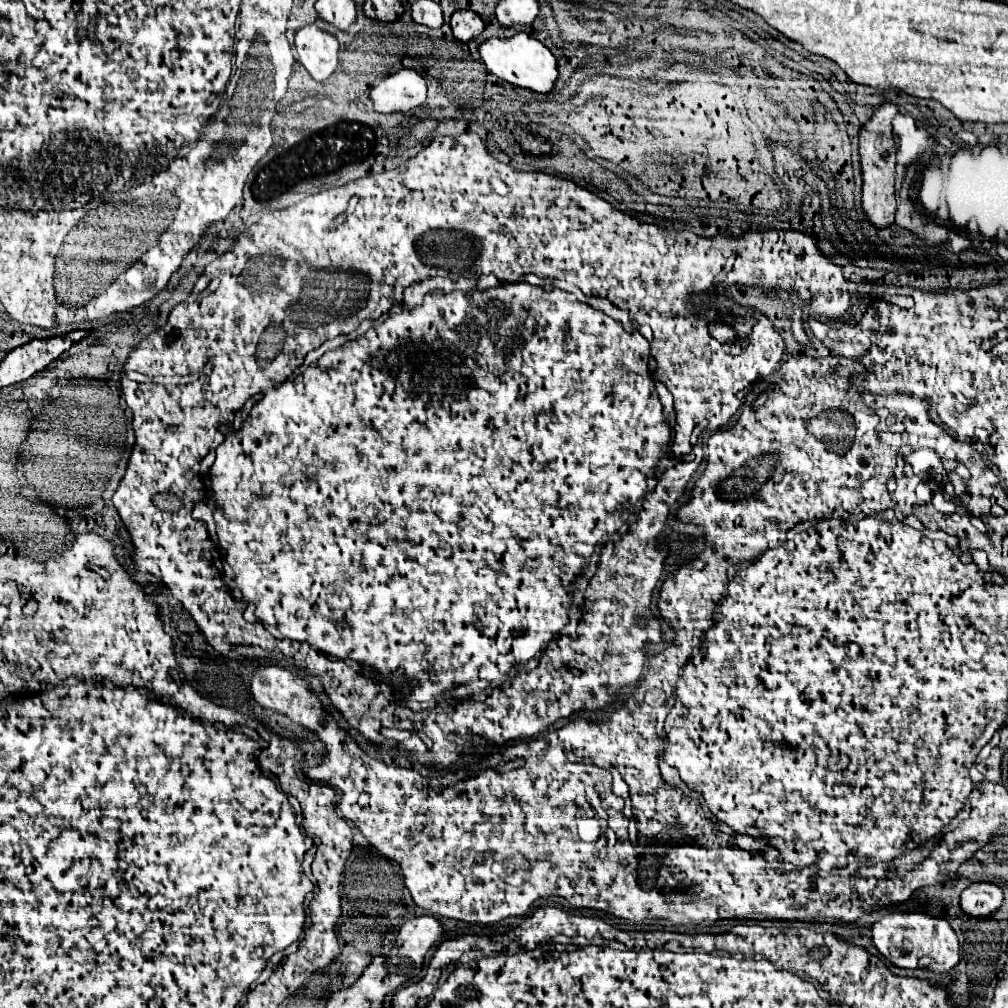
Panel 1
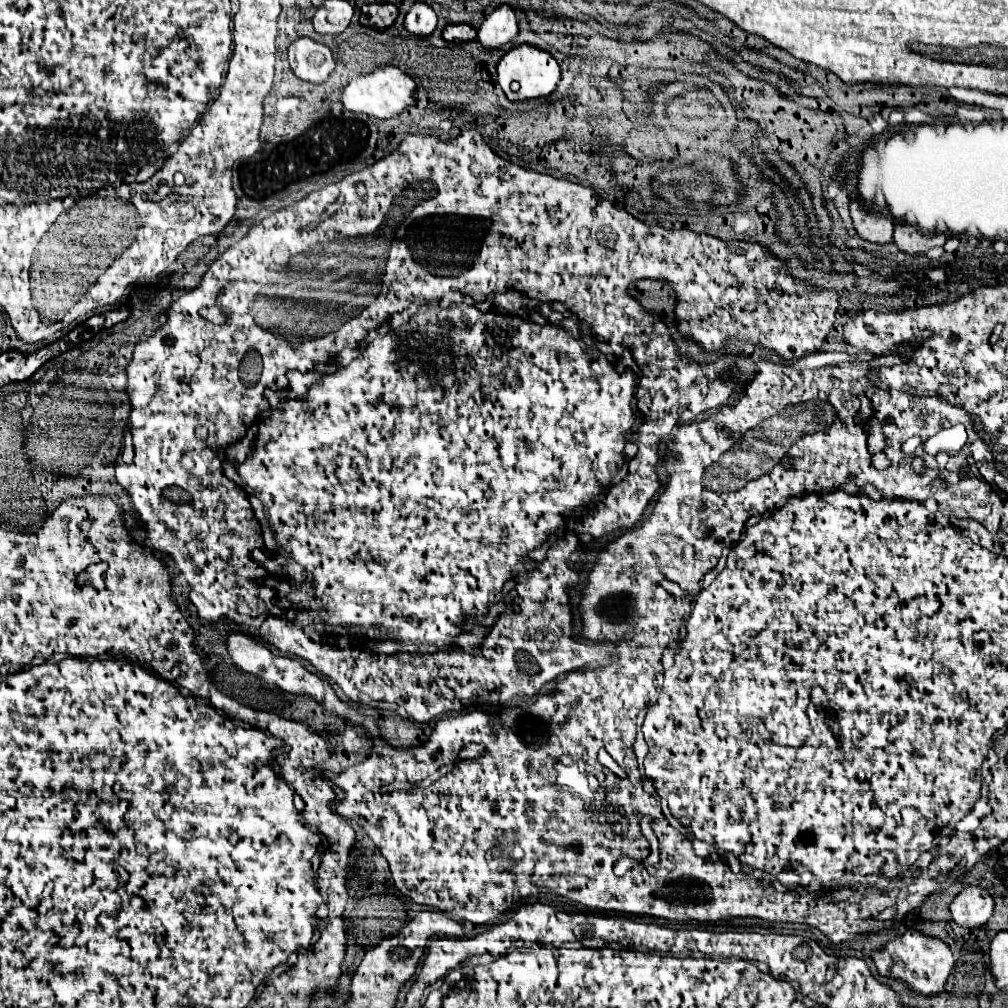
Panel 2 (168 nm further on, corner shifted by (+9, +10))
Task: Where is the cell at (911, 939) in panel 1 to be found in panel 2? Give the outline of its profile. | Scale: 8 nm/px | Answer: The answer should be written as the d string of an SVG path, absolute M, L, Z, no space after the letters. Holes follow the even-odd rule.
M911 928L905 934L897 936L895 940L887 942L883 948L875 950L873 962L879 970L879 974L905 980L915 992L929 996L929 994L937 994L943 990L943 984L953 968L953 954L941 938L927 936L927 934Z

